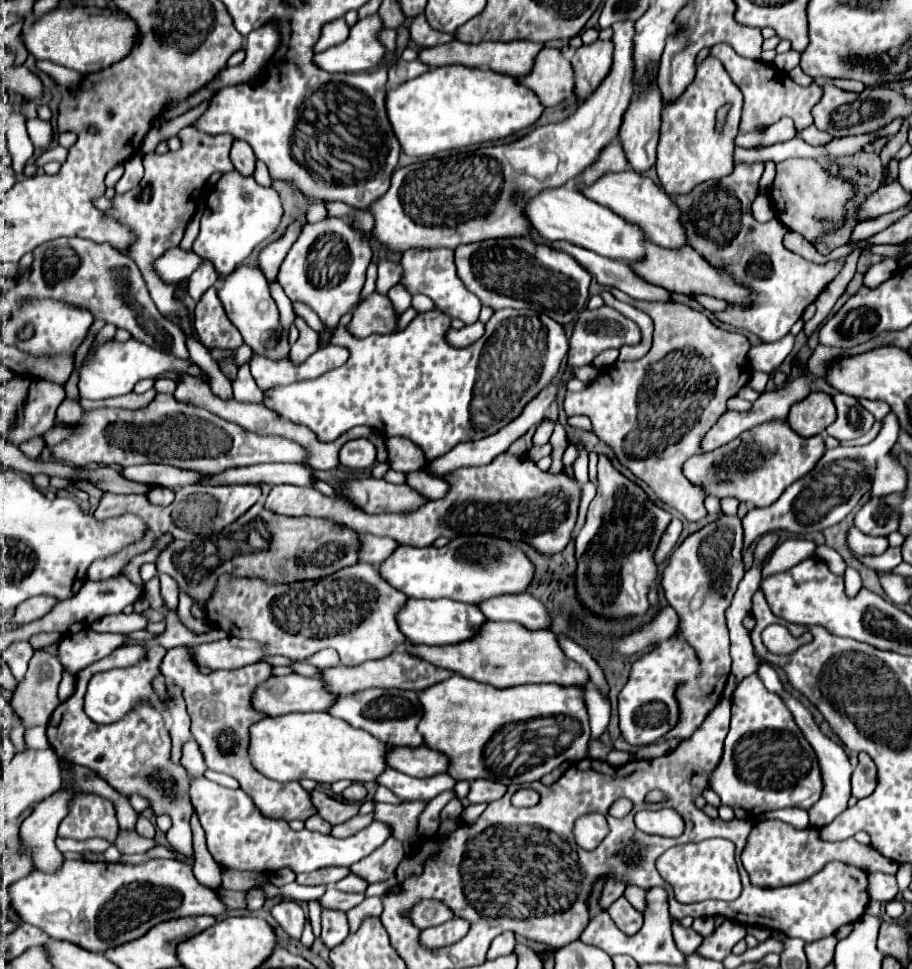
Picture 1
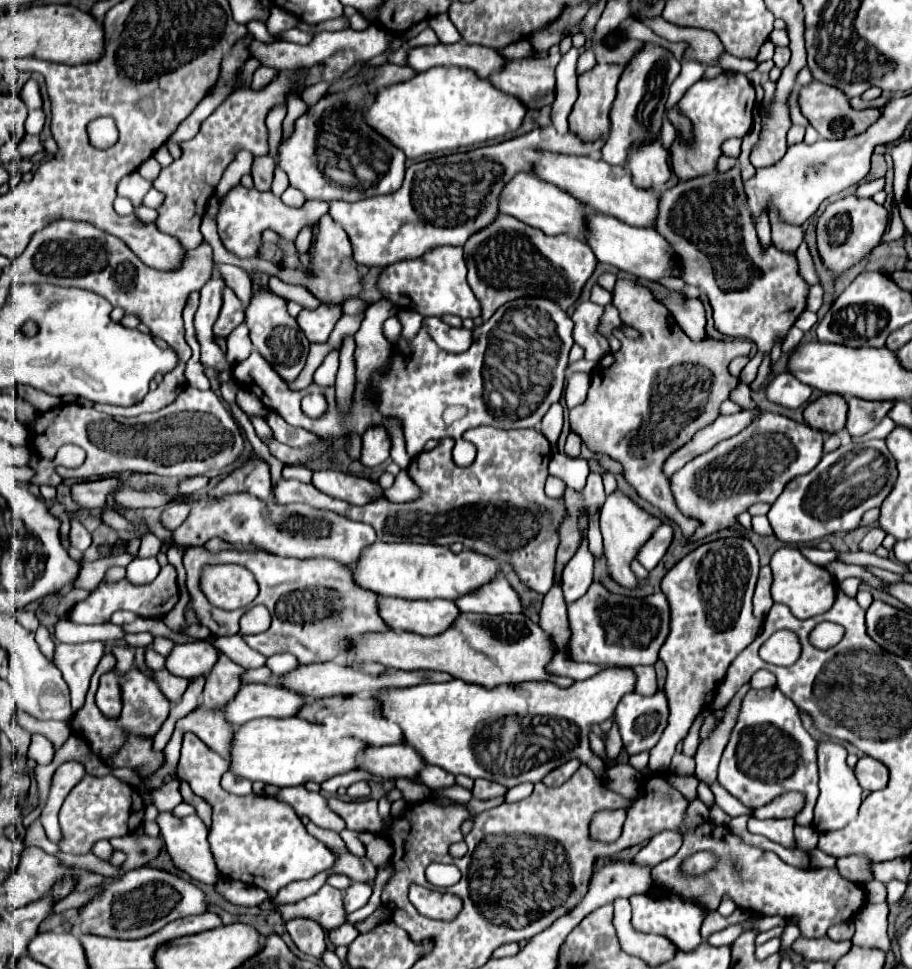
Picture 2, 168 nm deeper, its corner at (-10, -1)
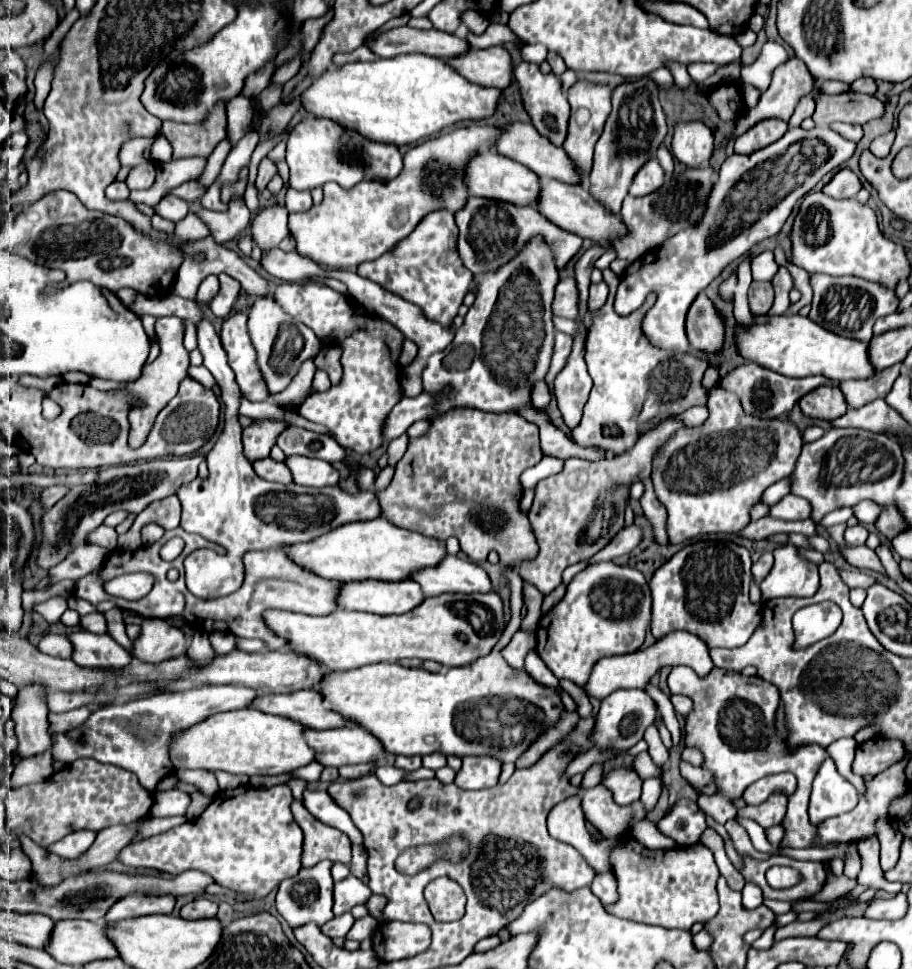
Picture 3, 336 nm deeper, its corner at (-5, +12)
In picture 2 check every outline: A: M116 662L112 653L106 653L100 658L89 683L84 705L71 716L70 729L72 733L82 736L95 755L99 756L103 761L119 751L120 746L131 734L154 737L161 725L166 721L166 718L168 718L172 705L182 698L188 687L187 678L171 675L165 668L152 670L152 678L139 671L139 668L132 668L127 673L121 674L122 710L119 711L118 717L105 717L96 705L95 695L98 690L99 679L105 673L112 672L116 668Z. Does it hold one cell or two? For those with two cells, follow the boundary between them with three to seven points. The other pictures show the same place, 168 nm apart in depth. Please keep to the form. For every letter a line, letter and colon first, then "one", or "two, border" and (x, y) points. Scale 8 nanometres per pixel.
A: two, border (152, 677), (160, 687), (161, 692), (173, 703)

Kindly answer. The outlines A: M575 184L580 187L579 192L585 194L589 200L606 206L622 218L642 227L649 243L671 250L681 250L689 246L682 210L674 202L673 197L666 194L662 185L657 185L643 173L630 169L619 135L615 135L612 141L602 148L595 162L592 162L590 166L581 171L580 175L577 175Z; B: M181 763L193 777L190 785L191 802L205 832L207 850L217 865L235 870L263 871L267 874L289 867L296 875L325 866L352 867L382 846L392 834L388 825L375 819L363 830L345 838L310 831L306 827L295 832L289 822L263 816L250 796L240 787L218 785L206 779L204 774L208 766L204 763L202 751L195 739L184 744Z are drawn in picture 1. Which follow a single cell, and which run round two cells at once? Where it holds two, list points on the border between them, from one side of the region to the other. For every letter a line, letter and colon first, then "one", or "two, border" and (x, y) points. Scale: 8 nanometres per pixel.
A: two, border (629, 169), (625, 169), (622, 172), (605, 173), (593, 184), (580, 188)
B: one

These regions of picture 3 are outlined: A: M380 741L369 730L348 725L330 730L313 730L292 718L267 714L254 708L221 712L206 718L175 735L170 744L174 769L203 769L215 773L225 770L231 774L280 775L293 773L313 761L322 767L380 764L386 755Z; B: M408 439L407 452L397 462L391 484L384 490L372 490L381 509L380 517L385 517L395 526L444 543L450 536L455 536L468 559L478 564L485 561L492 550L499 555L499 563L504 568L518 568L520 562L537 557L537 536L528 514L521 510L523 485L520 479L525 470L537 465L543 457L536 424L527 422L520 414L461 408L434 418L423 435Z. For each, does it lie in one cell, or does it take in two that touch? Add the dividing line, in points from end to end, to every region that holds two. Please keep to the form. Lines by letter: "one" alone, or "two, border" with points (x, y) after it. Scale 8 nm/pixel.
A: two, border (309, 729), (304, 733), (304, 737), (315, 754), (315, 760)
B: one

